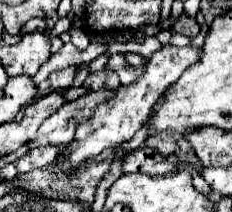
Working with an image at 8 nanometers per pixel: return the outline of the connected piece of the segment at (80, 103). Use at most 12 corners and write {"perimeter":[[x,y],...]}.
{"perimeter":[[109,88],[65,104],[39,128],[29,144],[65,146],[95,108],[115,96]]}

